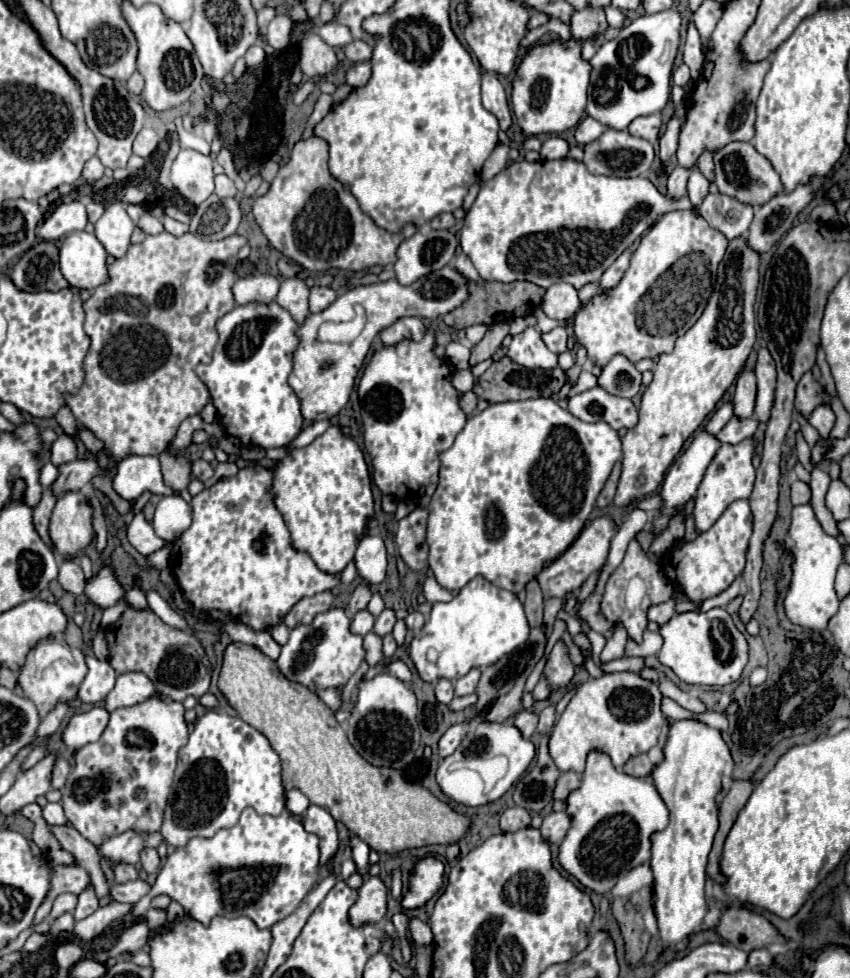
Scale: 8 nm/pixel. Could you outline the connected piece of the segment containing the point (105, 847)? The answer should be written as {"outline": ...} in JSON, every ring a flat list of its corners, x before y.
{"outline":[[126,830,122,834,106,838,98,846,98,852,100,852,100,858,110,864,138,864,140,850,144,846,156,848,160,842,162,842,162,836,158,832,150,836,142,836,134,830]]}

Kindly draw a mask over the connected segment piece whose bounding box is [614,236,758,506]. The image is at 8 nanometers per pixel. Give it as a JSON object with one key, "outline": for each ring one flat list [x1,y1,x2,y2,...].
{"outline":[[742,236,740,240,730,242,728,252,718,268,718,282,698,322,684,336,676,340,676,346,670,354,662,354,658,358,652,370,654,380,650,382,650,386,646,388,642,396,642,404,638,410,640,420,622,438,624,458,622,458,622,476,618,482,616,496,614,496,616,506,628,506,632,500,642,500,644,496,652,494,660,486,666,470,670,468,674,458,680,454,684,442,694,434,694,430,704,422,704,418,716,408,724,392,744,370,748,354,752,352,752,346,756,342,756,328,754,328,756,326,756,314,754,314,756,288,758,288,758,254,748,248,746,238]]}

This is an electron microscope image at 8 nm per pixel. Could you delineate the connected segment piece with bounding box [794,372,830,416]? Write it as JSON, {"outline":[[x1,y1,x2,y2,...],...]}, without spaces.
{"outline":[[806,372,798,386,796,386,796,400,794,400,794,406,800,410,802,416,808,416,816,406,828,402,830,404,830,396,828,392,822,390,822,384,820,382,814,382,814,376,810,372]]}

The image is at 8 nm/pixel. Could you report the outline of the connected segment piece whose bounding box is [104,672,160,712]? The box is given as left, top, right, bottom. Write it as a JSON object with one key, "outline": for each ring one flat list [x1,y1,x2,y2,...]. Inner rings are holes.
{"outline":[[126,672,118,676,116,686,110,690,110,694,104,700,104,708,112,712,122,706,144,702,148,696,160,696,154,690,154,684,140,672]]}

